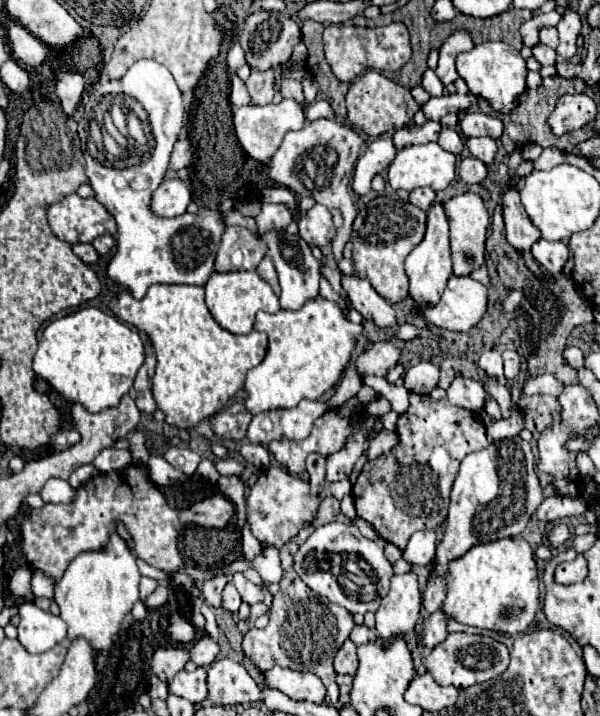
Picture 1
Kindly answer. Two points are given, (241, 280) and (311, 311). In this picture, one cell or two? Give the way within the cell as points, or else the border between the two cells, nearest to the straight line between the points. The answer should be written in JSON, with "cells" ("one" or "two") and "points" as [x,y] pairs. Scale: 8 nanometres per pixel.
{"cells":"two","points":[[254,330],[256,314],[259,311],[266,311],[267,313],[276,313],[277,311],[280,311],[282,308]]}

